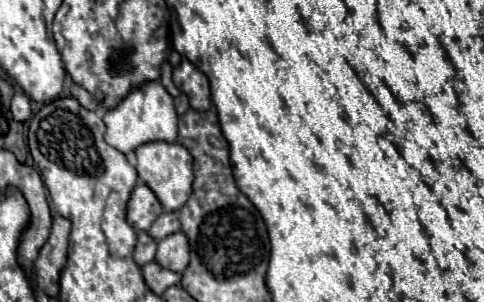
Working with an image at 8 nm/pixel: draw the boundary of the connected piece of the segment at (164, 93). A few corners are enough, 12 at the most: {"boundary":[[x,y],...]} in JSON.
{"boundary":[[159,81],[105,109],[105,141],[121,153],[177,139],[177,111]]}

